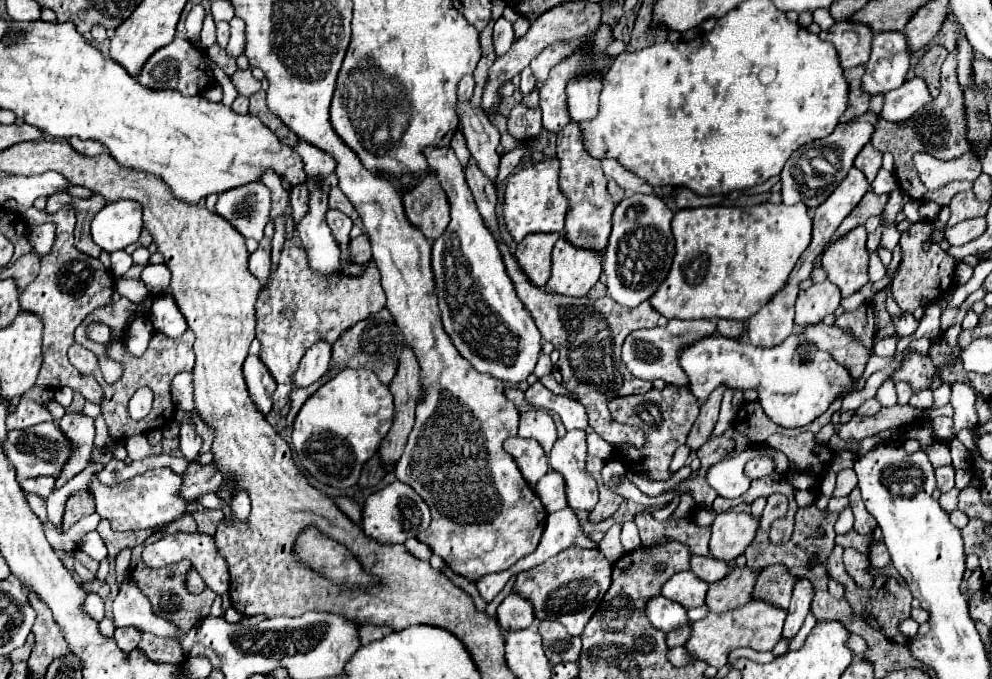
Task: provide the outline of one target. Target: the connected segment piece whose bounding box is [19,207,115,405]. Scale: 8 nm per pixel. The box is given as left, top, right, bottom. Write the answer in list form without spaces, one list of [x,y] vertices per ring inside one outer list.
[[[34,207],[27,209],[22,218],[29,226],[38,226],[47,222],[55,223],[57,237],[55,245],[49,255],[41,257],[41,269],[39,275],[19,293],[21,299],[21,311],[37,313],[43,321],[43,365],[39,371],[39,377],[35,381],[41,389],[61,389],[71,387],[79,391],[87,401],[101,403],[101,387],[93,377],[81,375],[67,359],[67,351],[73,345],[73,331],[77,325],[91,315],[99,307],[111,305],[113,295],[113,275],[103,267],[99,259],[93,259],[73,245],[73,229],[75,229],[75,211],[71,207],[61,207],[59,211],[48,214],[45,210],[39,211]]]

